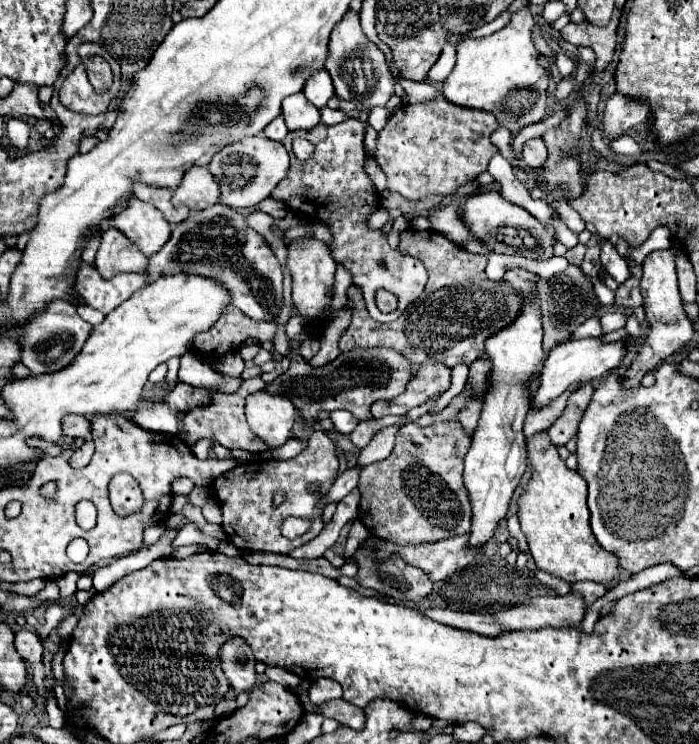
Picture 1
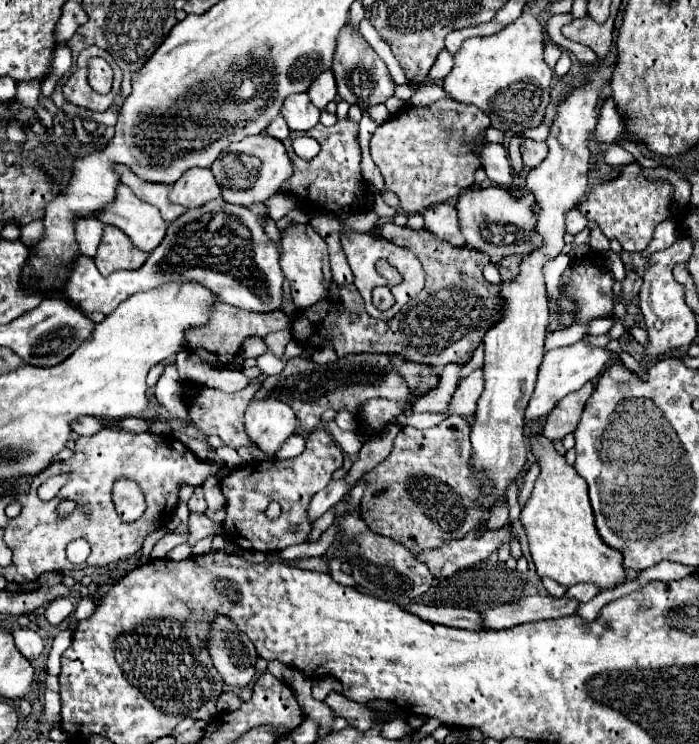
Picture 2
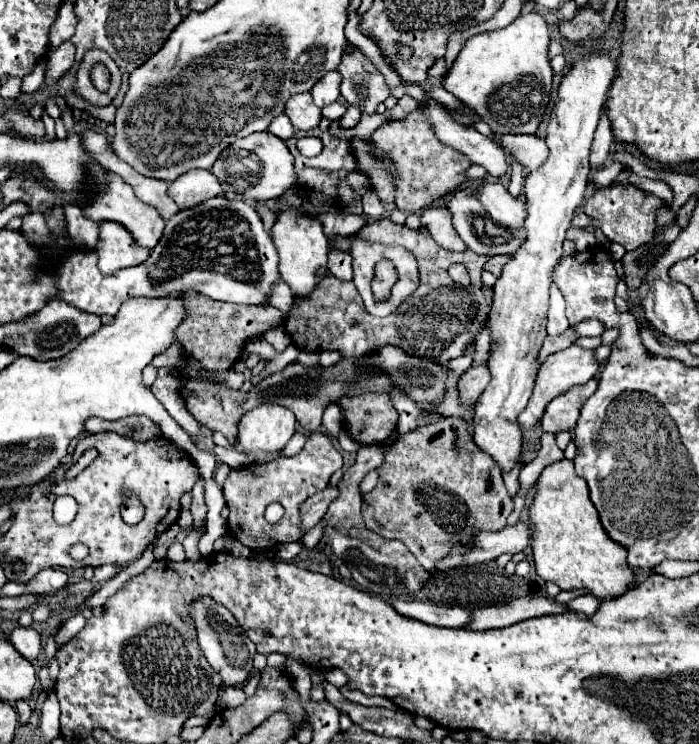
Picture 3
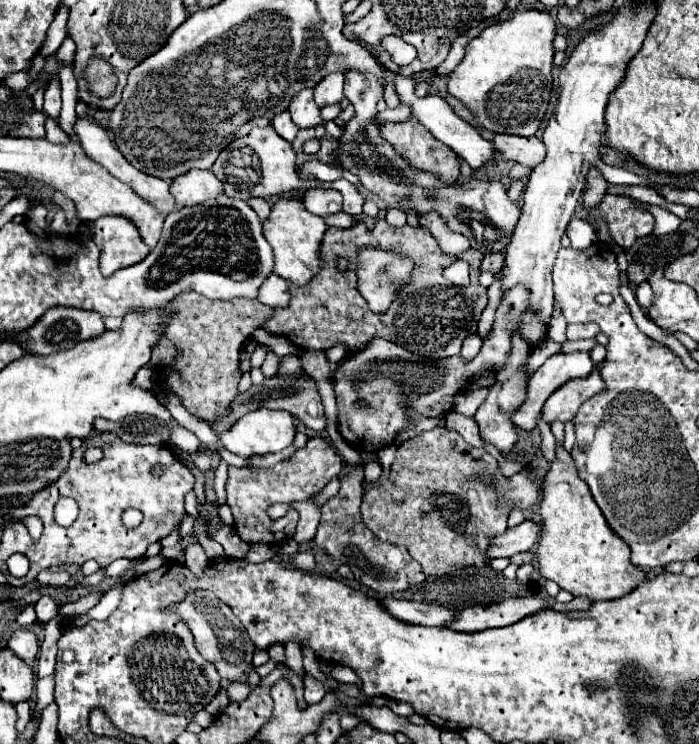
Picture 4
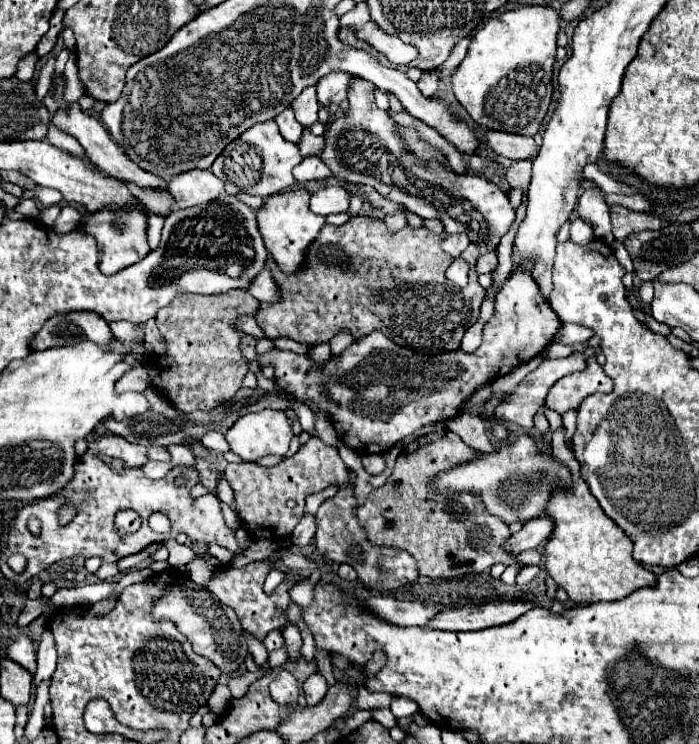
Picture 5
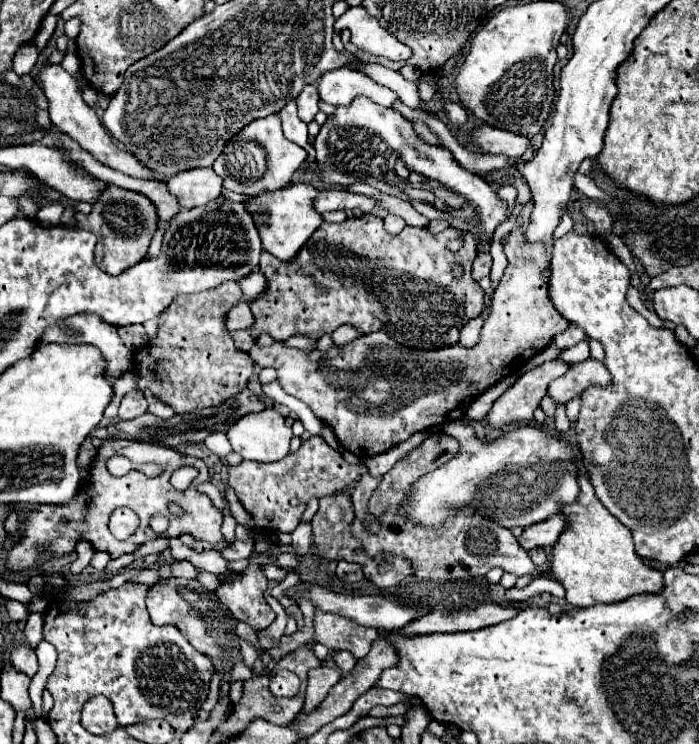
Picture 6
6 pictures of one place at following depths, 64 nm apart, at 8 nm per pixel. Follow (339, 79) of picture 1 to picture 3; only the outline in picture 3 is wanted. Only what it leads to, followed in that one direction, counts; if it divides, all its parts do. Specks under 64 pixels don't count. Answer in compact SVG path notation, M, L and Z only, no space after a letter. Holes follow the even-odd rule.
M350 42L336 70L342 74L340 94L348 104L358 106L362 112L374 114L376 106L390 96L384 74Z

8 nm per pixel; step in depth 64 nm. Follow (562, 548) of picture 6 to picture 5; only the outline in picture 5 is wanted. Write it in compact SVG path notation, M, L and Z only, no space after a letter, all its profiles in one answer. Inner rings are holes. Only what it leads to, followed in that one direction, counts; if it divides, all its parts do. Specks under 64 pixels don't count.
M564 440L550 442L550 446L554 458L570 470L572 488L556 488L546 506L546 516L554 522L554 530L544 546L544 568L548 576L554 578L554 582L564 588L570 600L576 604L622 600L638 588L654 586L656 576L632 560L632 542L628 536L620 532L620 528L616 528L616 524L604 516L600 504L596 504L596 498L580 476L580 466L572 450Z

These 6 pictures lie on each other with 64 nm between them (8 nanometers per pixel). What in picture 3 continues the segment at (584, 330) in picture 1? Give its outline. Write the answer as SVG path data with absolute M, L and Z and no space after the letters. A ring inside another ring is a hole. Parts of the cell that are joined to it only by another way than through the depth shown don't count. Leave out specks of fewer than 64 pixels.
M572 326L564 334L560 334L560 336L546 336L546 340L542 344L542 350L538 354L538 362L542 364L548 354L552 354L556 350L564 350L564 348L572 346L576 340L578 340L578 334L572 330Z

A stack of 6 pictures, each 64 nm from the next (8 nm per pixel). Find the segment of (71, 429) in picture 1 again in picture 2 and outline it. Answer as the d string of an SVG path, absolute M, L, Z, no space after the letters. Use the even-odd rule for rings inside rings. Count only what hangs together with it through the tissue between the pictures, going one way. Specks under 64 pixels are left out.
M76 418L72 420L72 432L76 432L78 436L92 436L102 424L104 422L98 418Z

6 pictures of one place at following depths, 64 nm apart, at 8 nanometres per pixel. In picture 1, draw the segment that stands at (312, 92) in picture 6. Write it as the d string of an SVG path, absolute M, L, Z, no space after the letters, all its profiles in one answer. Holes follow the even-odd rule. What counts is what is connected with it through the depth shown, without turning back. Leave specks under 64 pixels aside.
M302 92L284 98L282 116L284 116L284 122L290 130L300 130L300 128L308 130L320 122L318 108L314 104L310 104Z

